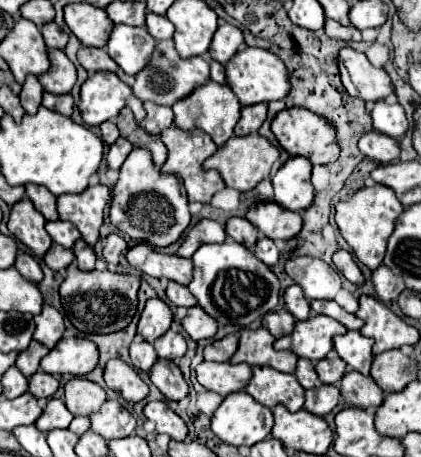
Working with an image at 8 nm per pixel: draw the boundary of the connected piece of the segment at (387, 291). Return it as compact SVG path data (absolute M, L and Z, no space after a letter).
M379 266L377 270L373 270L371 282L373 282L377 298L381 302L391 302L391 300L395 300L405 290L405 284L387 266Z

